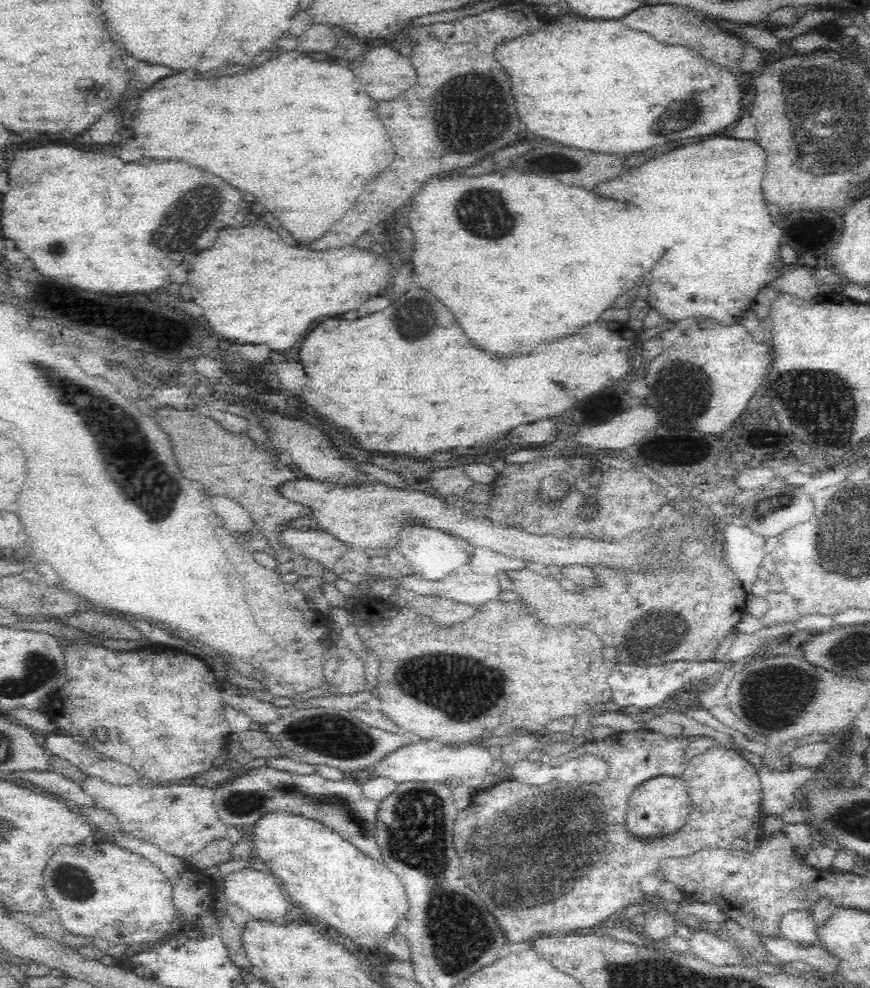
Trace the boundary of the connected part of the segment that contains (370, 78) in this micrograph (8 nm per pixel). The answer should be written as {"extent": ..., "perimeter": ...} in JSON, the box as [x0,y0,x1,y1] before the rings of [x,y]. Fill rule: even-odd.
{"extent":[360,46,416,100],"perimeter":[[[392,46],[372,48],[360,64],[360,80],[374,100],[386,100],[408,90],[416,82],[410,56],[402,56]]]}

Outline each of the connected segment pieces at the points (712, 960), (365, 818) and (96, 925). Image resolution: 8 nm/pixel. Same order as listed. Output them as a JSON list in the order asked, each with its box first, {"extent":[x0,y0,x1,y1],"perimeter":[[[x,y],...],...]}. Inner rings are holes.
[{"extent":[688,929,739,965],"perimeter":[[[702,929],[692,930],[692,936],[688,940],[690,953],[713,965],[736,964],[739,960],[736,955],[736,947],[730,939],[719,940],[717,934],[704,932]]]},{"extent":[214,767,381,861],"perimeter":[[[271,767],[247,770],[230,782],[214,788],[214,807],[220,818],[244,831],[270,812],[287,812],[315,820],[350,841],[372,860],[380,861],[376,832],[376,814],[381,801],[372,800],[362,791],[361,785],[349,777],[338,781],[324,779],[316,773],[302,775]]]},{"extent":[45,844,174,946],"perimeter":[[[116,844],[62,846],[46,868],[45,890],[67,933],[144,946],[162,938],[174,920],[172,888],[146,858]]]}]

